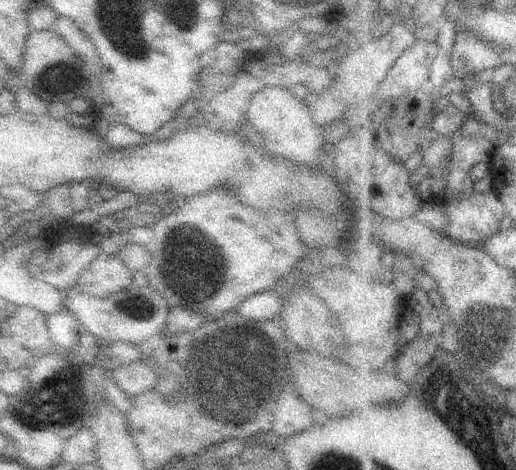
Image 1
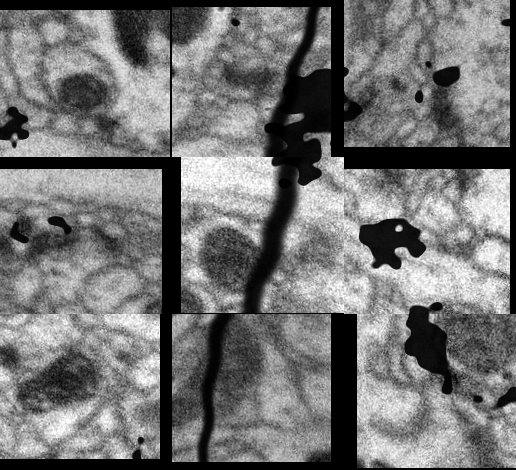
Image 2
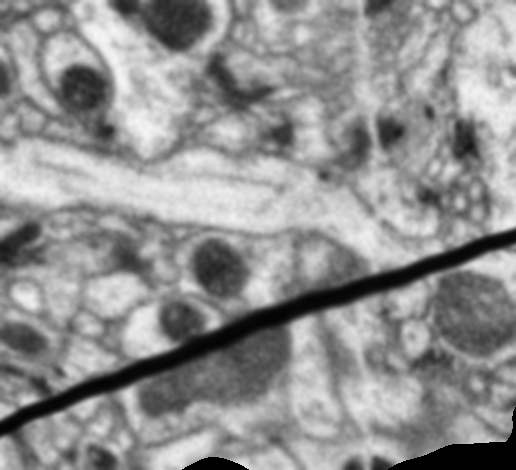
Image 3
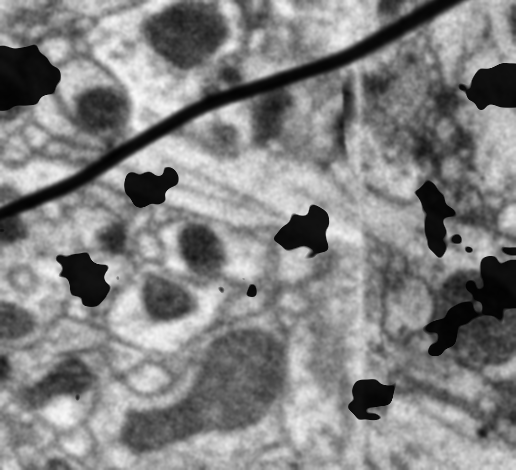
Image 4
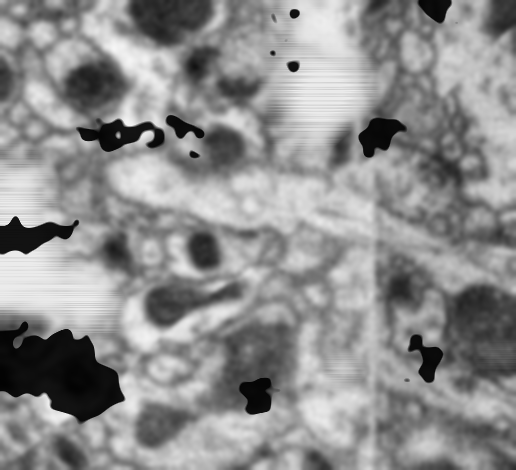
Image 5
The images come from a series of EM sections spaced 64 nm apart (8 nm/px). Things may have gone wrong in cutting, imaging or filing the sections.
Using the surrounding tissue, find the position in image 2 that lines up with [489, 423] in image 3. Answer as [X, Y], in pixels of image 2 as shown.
[502, 442]

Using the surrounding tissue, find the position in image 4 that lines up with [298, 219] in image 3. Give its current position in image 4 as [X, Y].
[278, 215]

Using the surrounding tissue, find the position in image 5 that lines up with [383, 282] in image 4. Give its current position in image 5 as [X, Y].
[394, 294]

